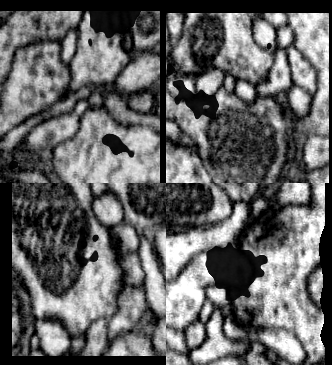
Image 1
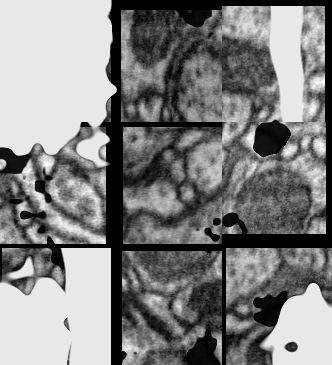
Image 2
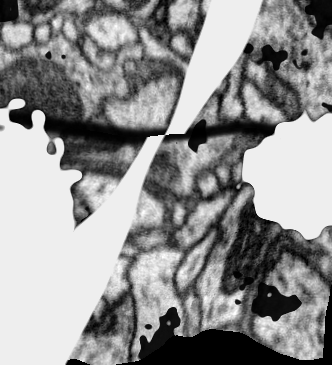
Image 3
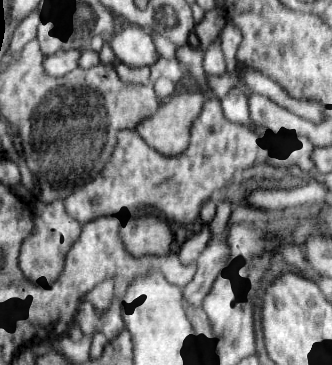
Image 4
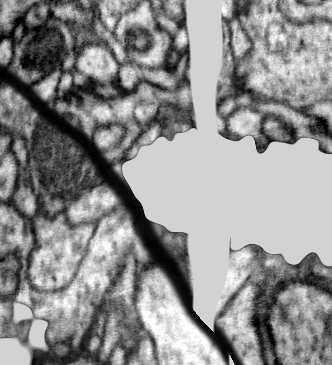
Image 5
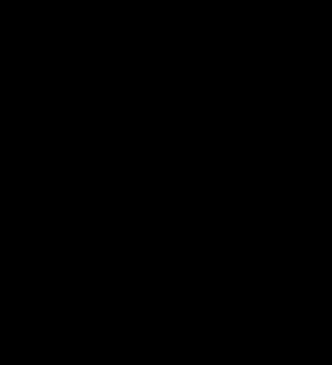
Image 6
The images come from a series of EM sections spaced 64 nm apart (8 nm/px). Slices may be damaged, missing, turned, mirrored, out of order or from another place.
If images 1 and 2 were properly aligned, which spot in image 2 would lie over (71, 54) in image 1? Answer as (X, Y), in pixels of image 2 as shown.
(40, 160)

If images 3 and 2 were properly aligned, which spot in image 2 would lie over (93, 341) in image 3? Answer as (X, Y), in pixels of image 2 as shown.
(176, 229)

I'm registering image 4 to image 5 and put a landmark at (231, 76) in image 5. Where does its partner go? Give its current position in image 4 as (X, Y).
(224, 60)

